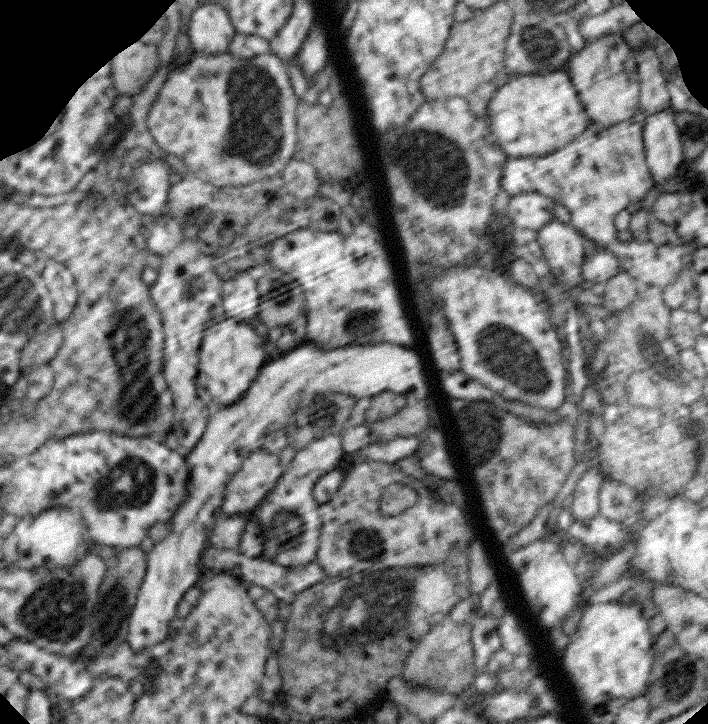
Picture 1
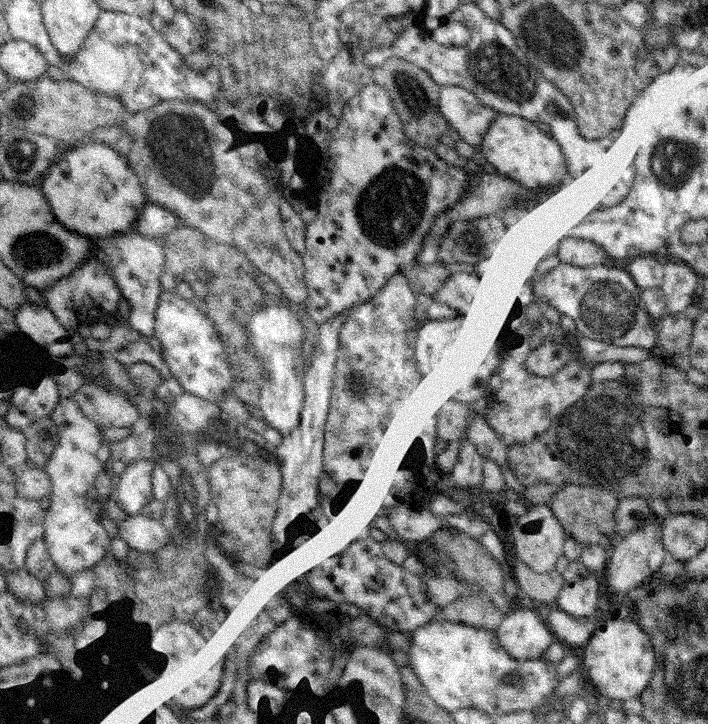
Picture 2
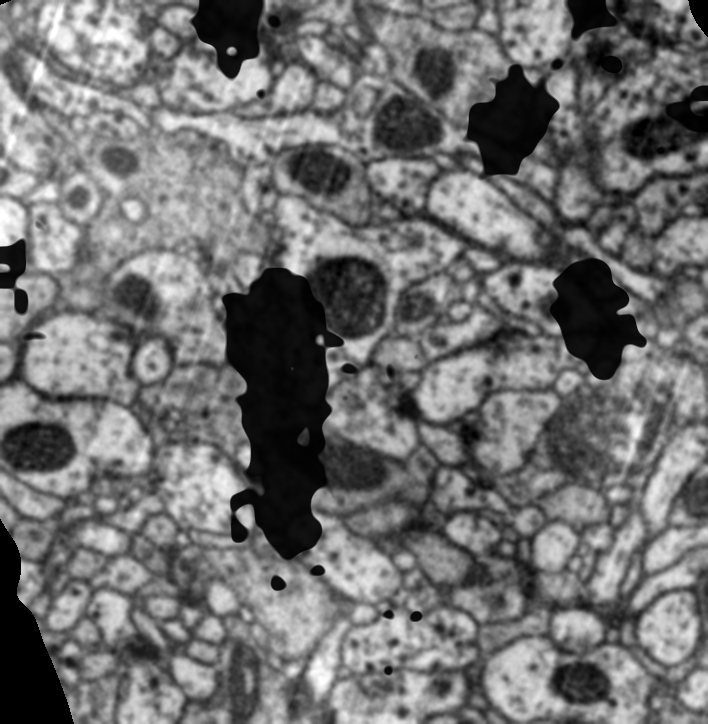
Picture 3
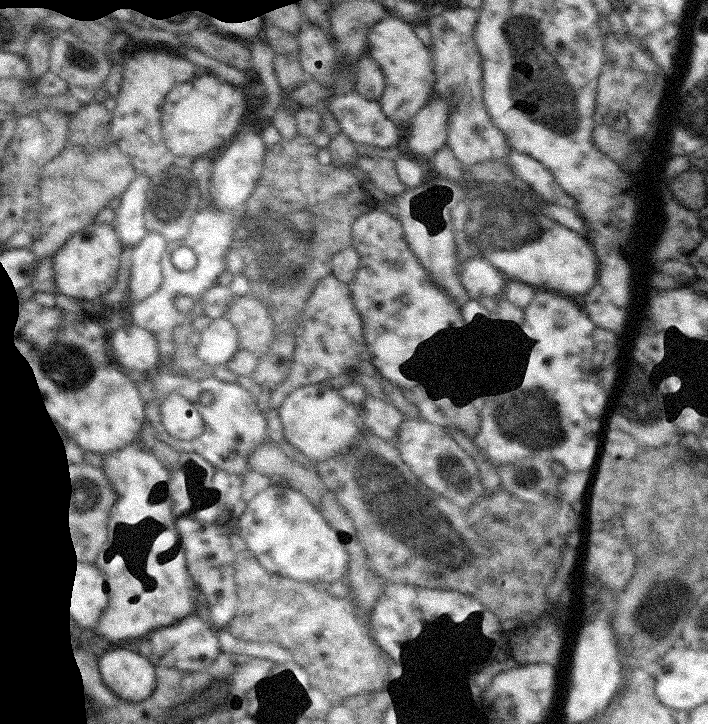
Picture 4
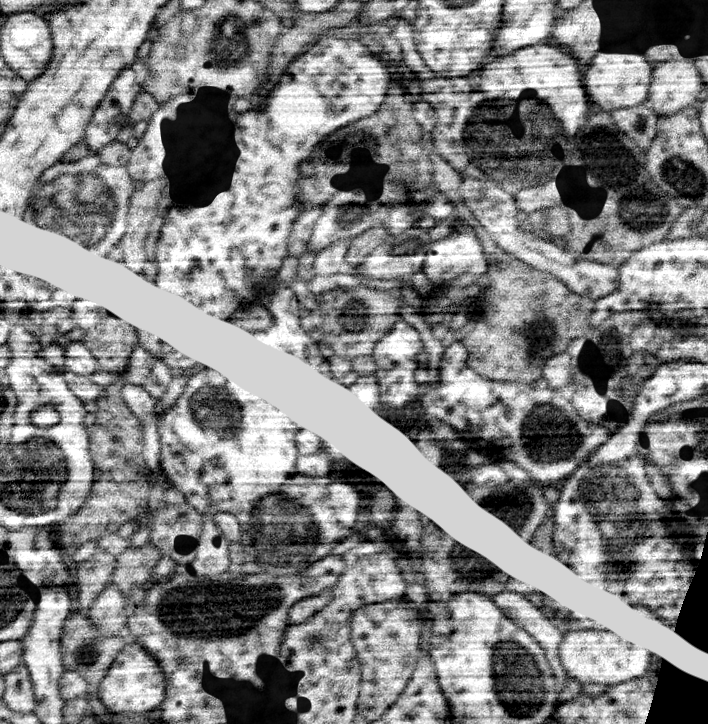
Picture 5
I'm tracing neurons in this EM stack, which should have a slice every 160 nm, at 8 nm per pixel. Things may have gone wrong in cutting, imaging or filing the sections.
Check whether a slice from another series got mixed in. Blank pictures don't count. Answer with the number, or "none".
none

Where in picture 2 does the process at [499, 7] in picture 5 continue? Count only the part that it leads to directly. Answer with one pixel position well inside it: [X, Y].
[19, 223]

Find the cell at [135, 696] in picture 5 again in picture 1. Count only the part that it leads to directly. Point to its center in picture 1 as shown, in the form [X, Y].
[291, 381]

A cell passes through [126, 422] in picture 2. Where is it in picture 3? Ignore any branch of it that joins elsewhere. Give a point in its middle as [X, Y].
[125, 574]

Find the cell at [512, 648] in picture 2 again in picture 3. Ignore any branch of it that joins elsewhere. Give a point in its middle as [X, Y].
[575, 629]

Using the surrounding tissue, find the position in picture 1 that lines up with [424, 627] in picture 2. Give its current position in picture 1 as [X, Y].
[596, 621]

